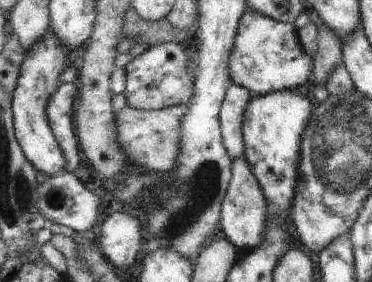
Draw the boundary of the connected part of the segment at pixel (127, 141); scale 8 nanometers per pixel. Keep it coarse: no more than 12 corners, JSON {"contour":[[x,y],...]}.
{"contour":[[189,104],[118,113],[138,170],[174,173]]}

